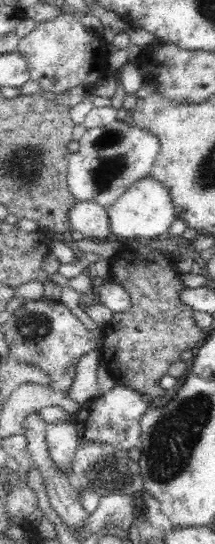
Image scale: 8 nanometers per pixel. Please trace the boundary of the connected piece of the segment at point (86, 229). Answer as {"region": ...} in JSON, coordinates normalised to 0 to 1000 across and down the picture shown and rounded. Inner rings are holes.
{"region":[[[442,369],[353,371],[312,392],[316,419],[377,426],[386,438],[465,438],[488,441],[507,434],[512,408],[502,384]]]}

